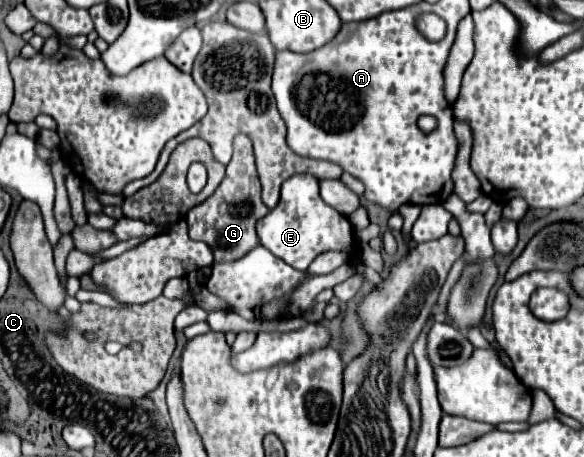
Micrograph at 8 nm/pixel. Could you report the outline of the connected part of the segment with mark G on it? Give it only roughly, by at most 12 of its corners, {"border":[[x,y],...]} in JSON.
{"border":[[233,139],[225,179],[185,215],[215,263],[259,245],[261,201],[251,139]]}

